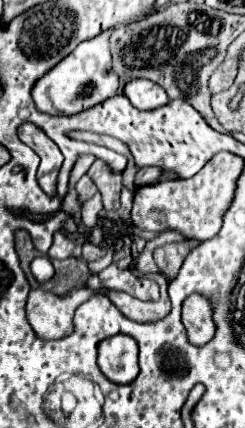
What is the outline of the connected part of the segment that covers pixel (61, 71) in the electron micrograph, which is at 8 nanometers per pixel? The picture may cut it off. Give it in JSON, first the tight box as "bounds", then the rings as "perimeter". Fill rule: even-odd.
{"bounds":[32,30,118,114],"perimeter":[[[106,30],[104,34],[86,40],[78,44],[60,64],[56,64],[50,72],[46,72],[32,88],[32,98],[36,102],[36,108],[46,114],[78,114],[86,108],[92,108],[106,98],[114,96],[118,92],[118,76],[112,70],[110,62],[110,48],[108,48],[108,36],[112,30]]]}

